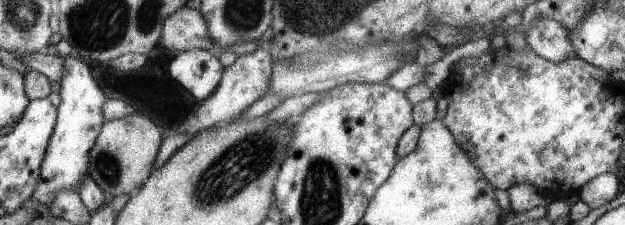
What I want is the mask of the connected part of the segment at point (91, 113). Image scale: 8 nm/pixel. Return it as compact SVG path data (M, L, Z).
M75 54L64 57L64 74L59 83L60 103L56 107L56 120L49 134L45 153L40 163L40 172L31 197L50 207L50 203L61 190L78 193L81 180L88 175L88 153L104 121L101 108L105 94L91 77L90 67Z

